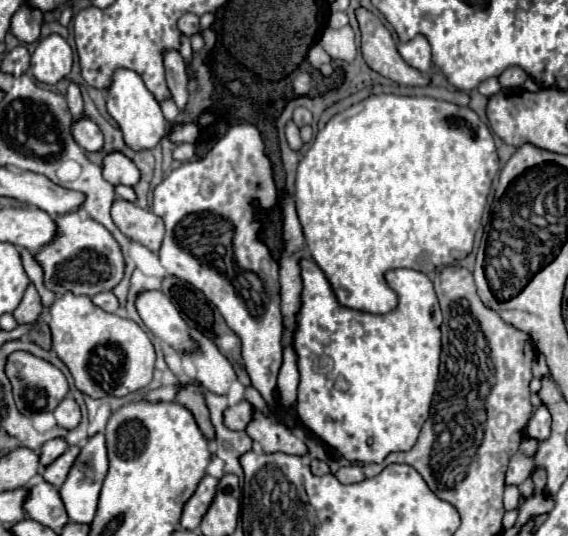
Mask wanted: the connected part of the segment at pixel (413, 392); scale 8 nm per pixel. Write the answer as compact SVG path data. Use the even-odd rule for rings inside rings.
M303 260L301 262L301 280L303 280L303 292L301 292L301 310L297 314L297 332L295 332L295 340L293 340L293 346L295 346L295 352L297 352L297 366L299 366L299 374L301 374L301 380L299 380L299 400L297 400L297 414L301 418L301 422L305 424L305 428L309 428L315 436L319 436L325 444L329 444L331 448L335 448L343 458L351 460L351 462L383 462L387 454L391 452L401 452L401 450L411 450L419 432L421 432L421 426L423 422L427 420L427 414L429 414L429 406L431 406L431 398L433 398L433 392L435 392L435 384L437 384L437 374L439 374L439 354L441 354L441 322L443 322L443 314L439 310L439 300L435 296L435 290L433 290L433 282L429 280L427 274L423 272L417 272L417 270L407 270L407 268L397 268L397 270L389 270L385 274L385 280L387 284L397 292L399 296L399 306L389 312L389 314L367 314L367 312L359 312L359 310L349 310L349 308L343 308L339 306L325 274L319 270L319 266L313 262L313 260ZM327 354L329 360L333 362L333 370L331 374L323 376L321 374L321 356ZM343 378L347 382L347 388L345 390L337 390L337 380Z

